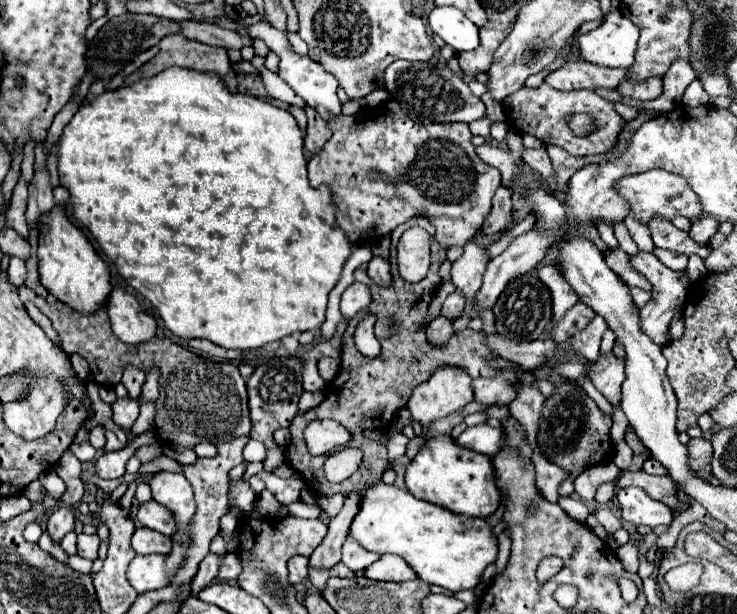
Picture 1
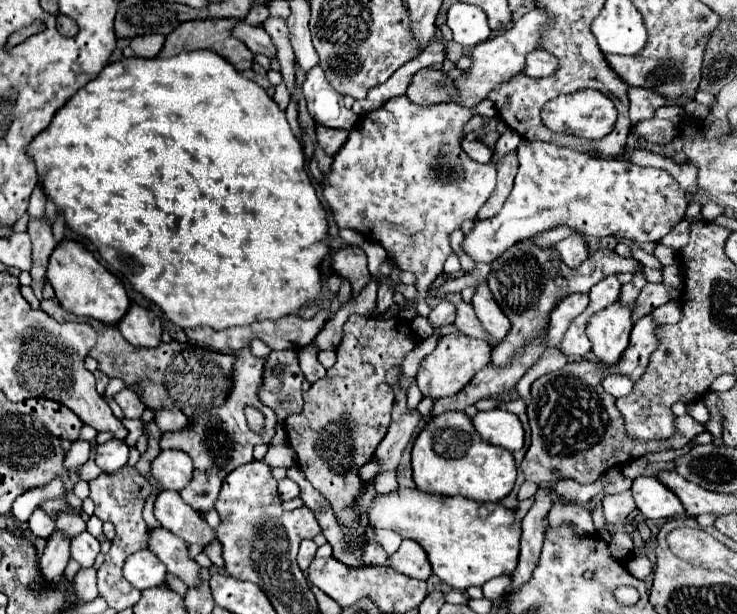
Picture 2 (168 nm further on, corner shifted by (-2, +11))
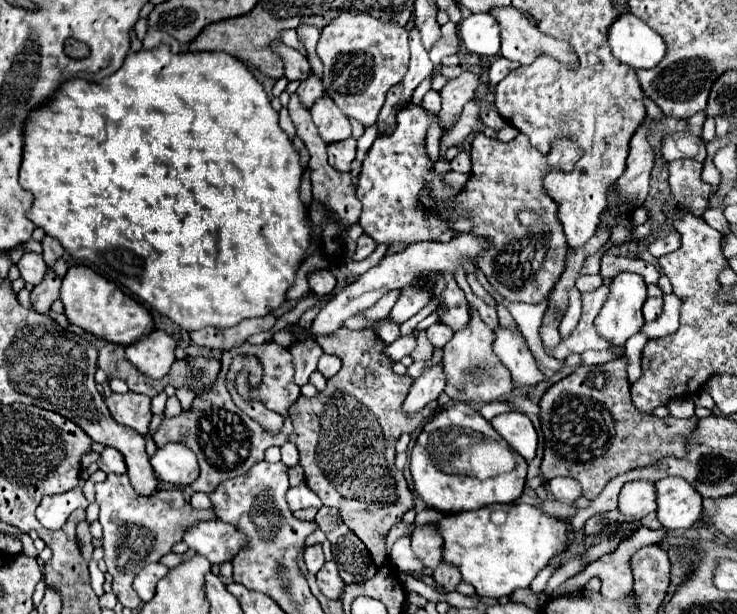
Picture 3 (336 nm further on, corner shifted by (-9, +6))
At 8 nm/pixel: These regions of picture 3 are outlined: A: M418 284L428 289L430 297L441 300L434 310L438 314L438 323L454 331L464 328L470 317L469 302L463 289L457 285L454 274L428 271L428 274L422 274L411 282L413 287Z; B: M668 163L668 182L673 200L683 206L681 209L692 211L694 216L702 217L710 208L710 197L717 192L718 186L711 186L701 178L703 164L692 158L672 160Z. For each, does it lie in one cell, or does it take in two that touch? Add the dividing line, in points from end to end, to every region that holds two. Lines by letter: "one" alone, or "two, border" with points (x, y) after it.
A: one
B: one

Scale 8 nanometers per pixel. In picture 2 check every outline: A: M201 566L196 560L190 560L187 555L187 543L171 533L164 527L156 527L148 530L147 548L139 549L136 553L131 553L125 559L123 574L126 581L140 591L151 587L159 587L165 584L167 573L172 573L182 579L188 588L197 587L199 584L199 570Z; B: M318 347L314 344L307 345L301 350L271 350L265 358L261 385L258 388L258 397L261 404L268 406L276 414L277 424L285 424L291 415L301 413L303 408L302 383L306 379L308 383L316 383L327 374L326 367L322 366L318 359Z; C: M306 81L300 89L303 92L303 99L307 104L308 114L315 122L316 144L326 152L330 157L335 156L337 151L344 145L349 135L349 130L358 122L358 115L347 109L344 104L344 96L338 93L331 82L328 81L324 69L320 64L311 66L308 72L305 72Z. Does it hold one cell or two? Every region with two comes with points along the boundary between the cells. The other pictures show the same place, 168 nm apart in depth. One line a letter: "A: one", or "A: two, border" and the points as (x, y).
A: two, border (146, 548), (165, 566), (168, 572)
B: two, border (297, 350), (298, 365), (305, 378)
C: two, border (315, 124), (319, 123), (333, 128), (344, 128), (348, 131)

